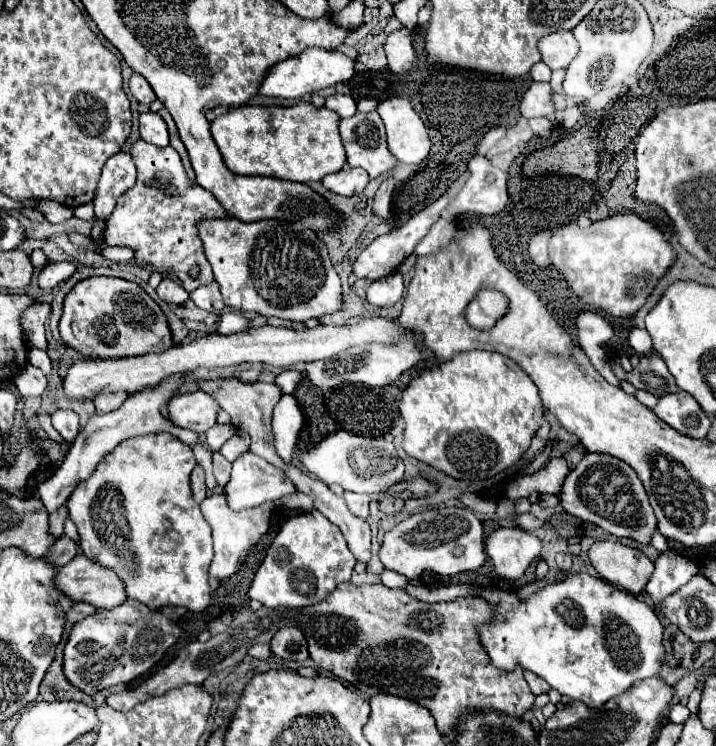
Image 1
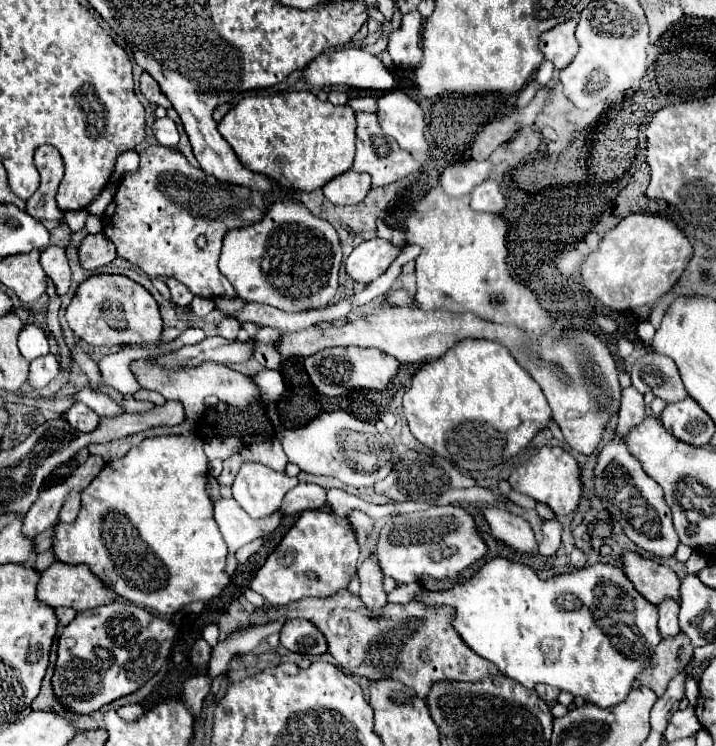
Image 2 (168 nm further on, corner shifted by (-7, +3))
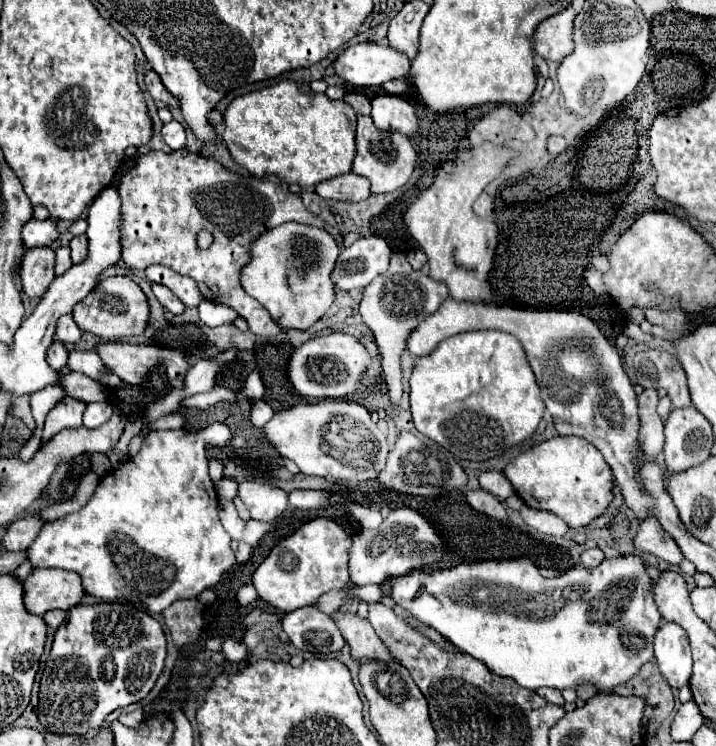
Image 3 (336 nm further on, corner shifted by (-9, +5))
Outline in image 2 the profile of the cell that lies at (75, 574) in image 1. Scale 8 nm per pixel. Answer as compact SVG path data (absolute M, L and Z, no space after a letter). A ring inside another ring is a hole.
M53 563L47 571L41 573L41 581L37 585L37 599L51 607L73 607L79 613L85 609L95 609L99 605L113 603L117 599L117 593L105 585L87 565L67 565L67 563Z

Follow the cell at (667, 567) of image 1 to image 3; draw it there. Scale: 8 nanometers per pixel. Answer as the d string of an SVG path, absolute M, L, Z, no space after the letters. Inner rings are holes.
M665 623L657 635L655 635L655 659L661 675L665 681L673 687L679 689L683 685L689 685L691 677L691 647L687 633L675 625L675 623Z

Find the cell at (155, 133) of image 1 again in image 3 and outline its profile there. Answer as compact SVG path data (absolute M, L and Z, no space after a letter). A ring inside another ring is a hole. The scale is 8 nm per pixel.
M171 121L171 123L165 123L163 125L163 139L165 139L165 143L171 147L171 149L183 149L185 147L185 129L183 129L183 125L179 123L179 121Z

